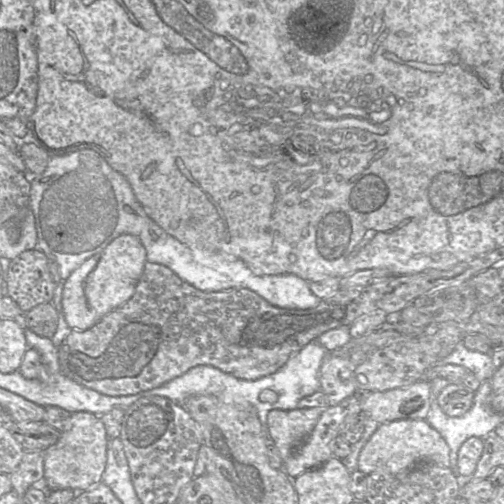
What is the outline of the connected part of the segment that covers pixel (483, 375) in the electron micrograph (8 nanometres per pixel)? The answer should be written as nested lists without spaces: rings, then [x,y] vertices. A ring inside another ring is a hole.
[[[462,340],[447,357],[439,361],[436,365],[448,362],[465,367],[471,371],[480,382],[488,379],[491,380],[495,372],[491,353],[468,350]]]

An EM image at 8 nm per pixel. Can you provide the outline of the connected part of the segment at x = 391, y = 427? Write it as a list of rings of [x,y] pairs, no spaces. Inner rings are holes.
[[[426,419],[395,420],[379,425],[359,454],[357,470],[367,476],[375,471],[388,471],[399,475],[409,473],[422,462],[449,467],[449,454],[448,444]]]

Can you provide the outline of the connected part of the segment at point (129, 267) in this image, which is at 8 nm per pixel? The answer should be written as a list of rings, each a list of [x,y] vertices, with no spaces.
[[[123,234],[74,270],[63,281],[62,292],[63,312],[71,329],[87,330],[127,302],[135,292],[146,262],[146,250],[138,237]]]

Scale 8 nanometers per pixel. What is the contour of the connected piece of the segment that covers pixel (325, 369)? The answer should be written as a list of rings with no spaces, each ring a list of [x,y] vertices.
[[[328,352],[323,359],[319,373],[320,390],[326,396],[328,407],[338,405],[358,392],[349,356]]]

